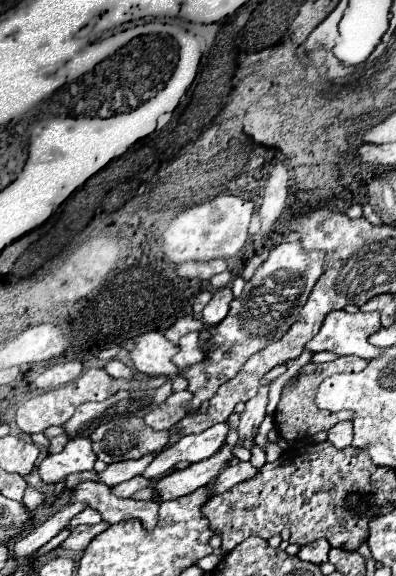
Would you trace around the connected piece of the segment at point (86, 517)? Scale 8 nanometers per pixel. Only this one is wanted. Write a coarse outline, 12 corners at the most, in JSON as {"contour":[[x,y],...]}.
{"contour":[[83,509],[67,523],[65,529],[77,525],[97,525],[101,515]]}

